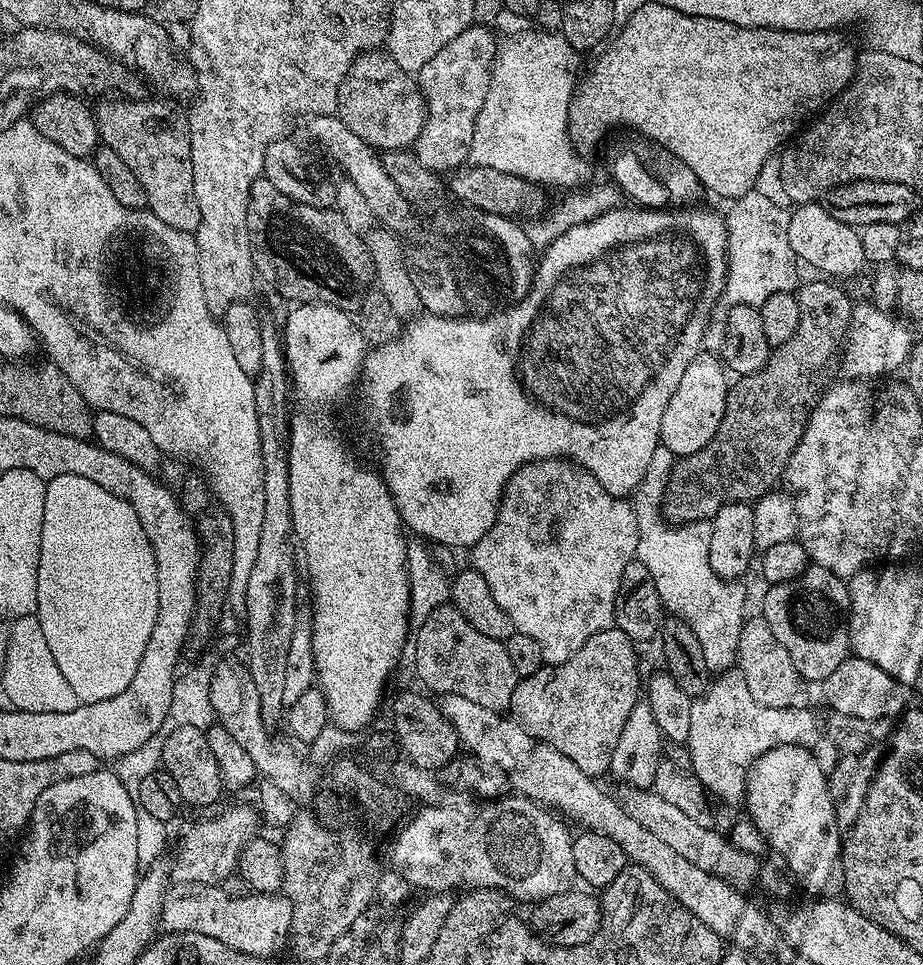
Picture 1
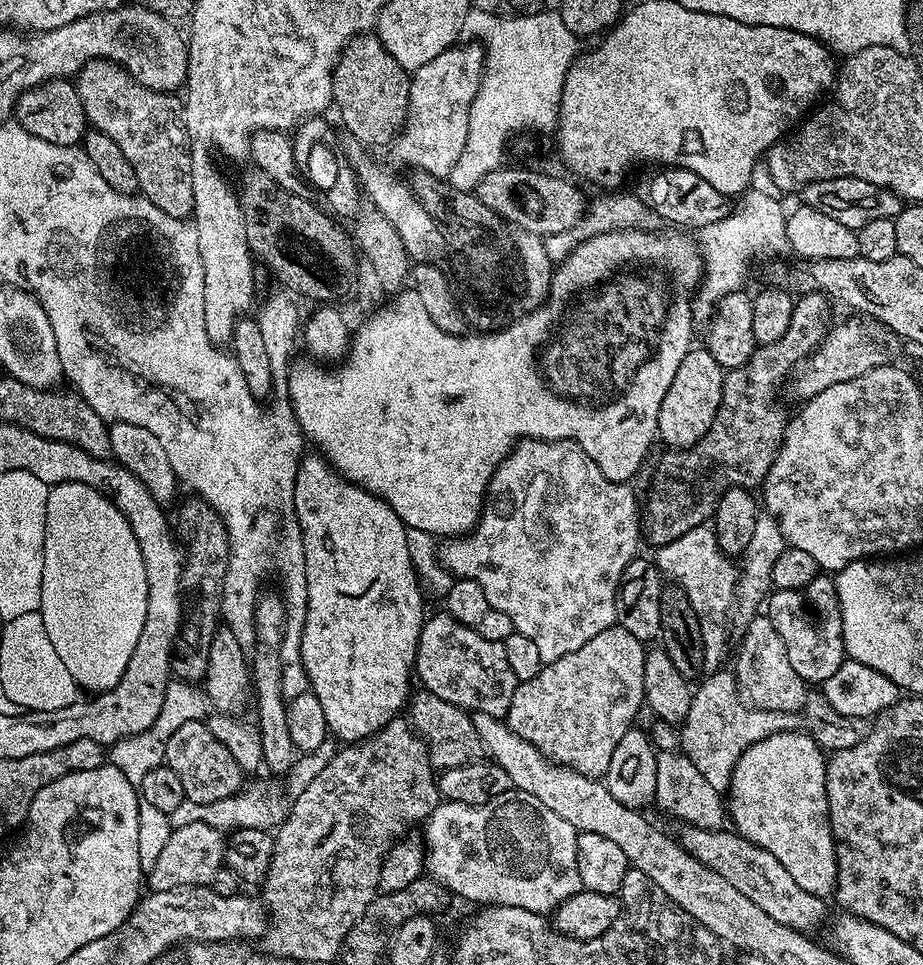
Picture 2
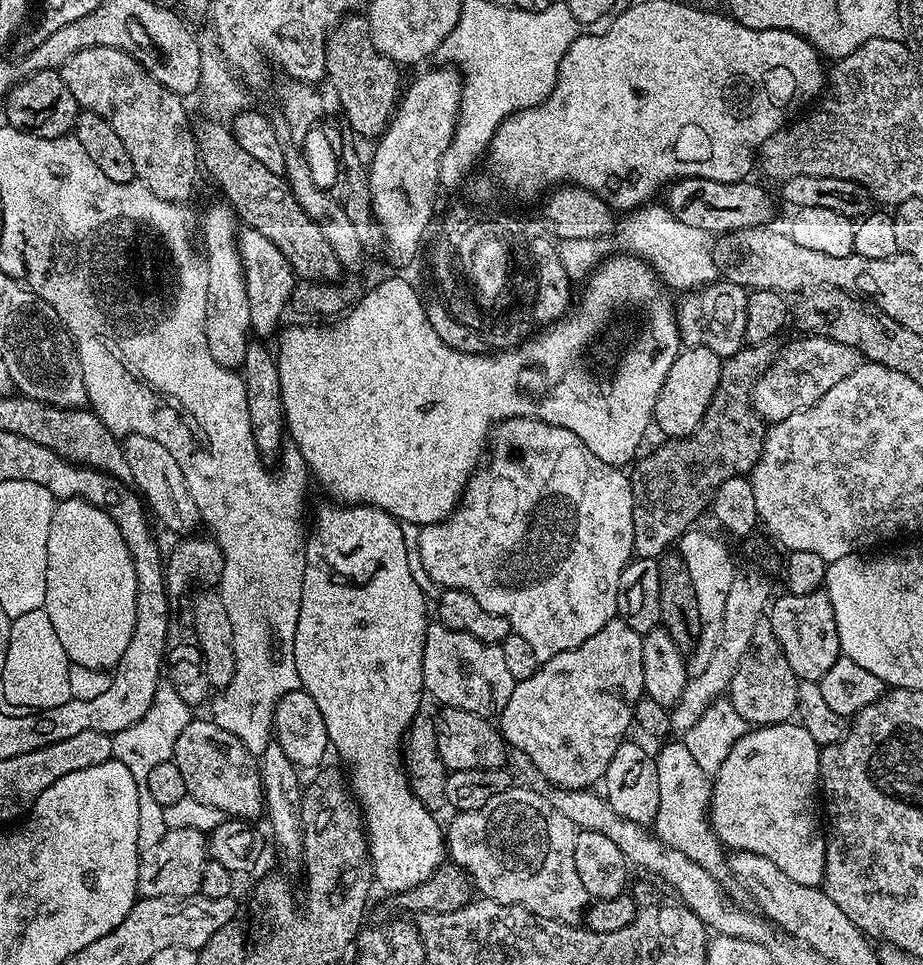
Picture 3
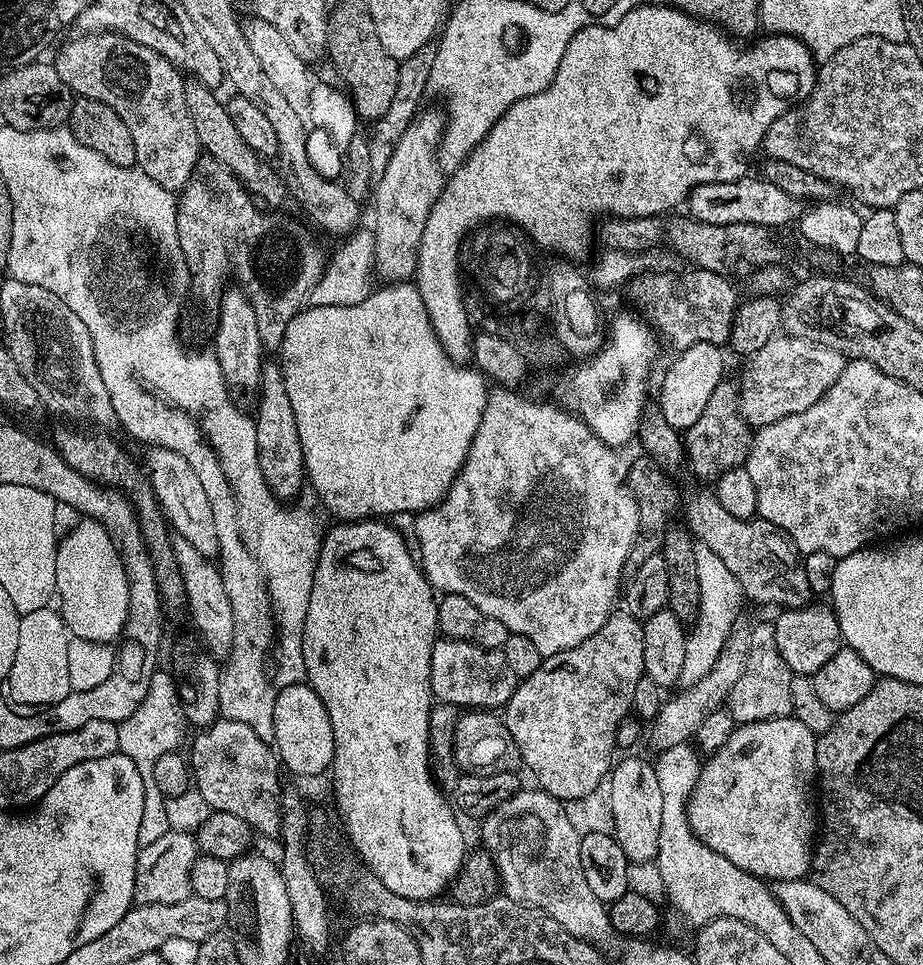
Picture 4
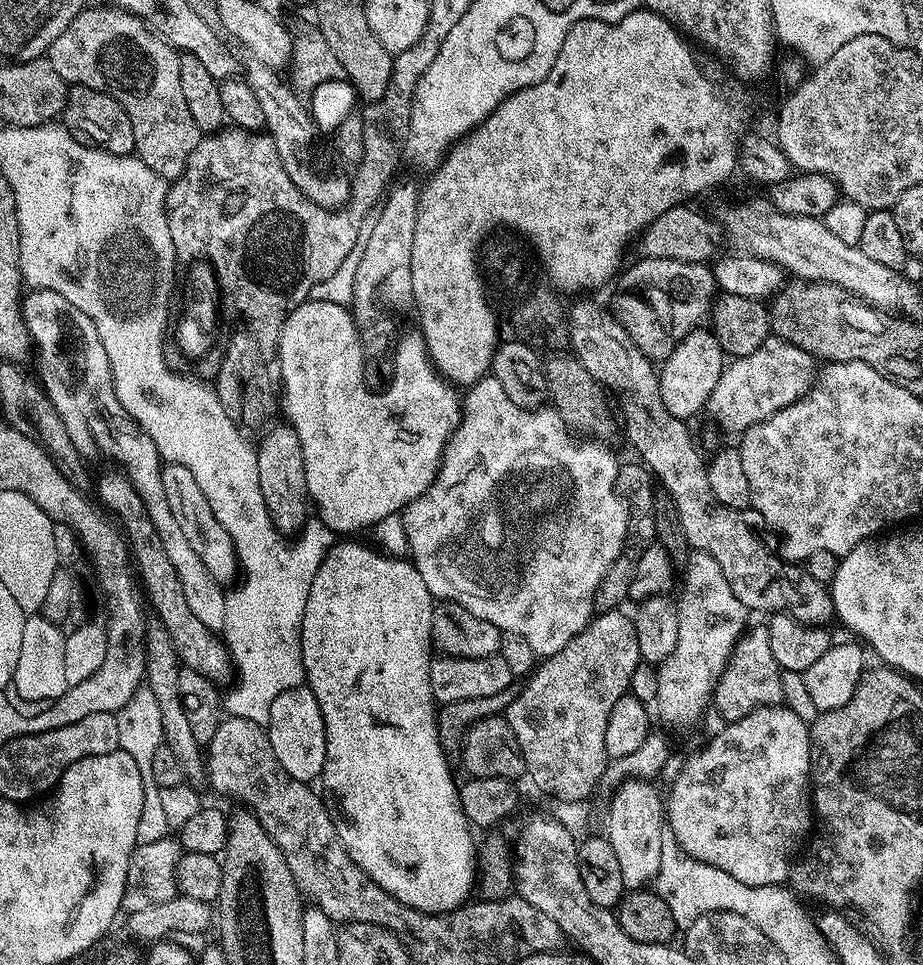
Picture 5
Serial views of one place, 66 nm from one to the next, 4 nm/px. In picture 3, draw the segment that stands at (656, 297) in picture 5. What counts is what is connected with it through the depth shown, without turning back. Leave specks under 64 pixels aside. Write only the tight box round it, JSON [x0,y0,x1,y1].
[676,278,749,358]

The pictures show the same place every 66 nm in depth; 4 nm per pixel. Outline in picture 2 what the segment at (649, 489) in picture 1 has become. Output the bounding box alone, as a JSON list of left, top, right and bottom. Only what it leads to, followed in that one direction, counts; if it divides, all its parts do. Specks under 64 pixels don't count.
[654,526,738,610]

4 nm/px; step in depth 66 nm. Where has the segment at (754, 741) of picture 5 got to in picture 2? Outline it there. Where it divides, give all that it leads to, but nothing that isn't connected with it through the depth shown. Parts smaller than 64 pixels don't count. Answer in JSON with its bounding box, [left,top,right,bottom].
[726,730,836,897]

